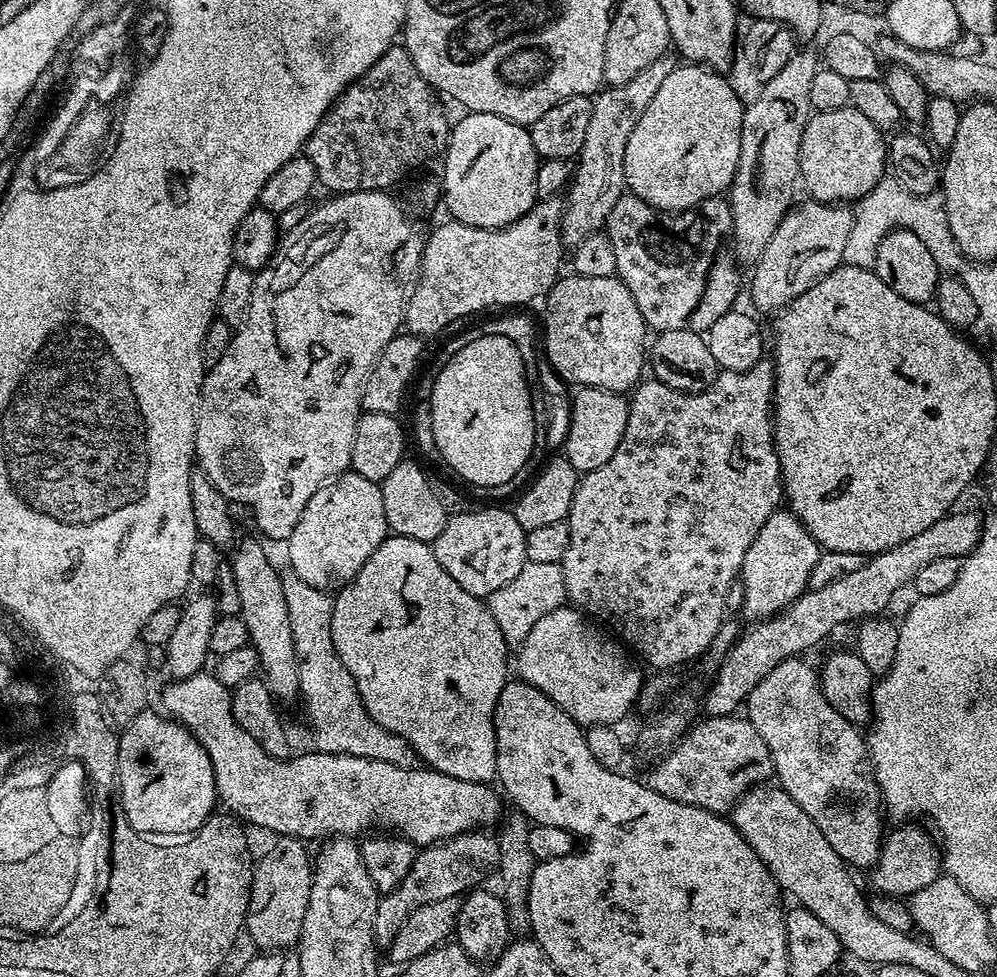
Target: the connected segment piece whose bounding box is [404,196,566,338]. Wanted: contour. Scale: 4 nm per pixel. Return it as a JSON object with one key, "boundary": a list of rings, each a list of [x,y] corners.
{"boundary":[[[552,196],[548,200],[540,200],[533,204],[532,209],[526,213],[520,220],[515,220],[513,224],[506,225],[505,228],[479,228],[478,226],[470,226],[464,224],[461,220],[454,220],[451,218],[445,219],[445,224],[440,224],[433,230],[429,236],[424,240],[424,254],[420,258],[420,266],[418,269],[420,281],[416,284],[416,289],[411,292],[406,300],[406,307],[404,309],[404,324],[407,331],[411,335],[419,336],[421,338],[429,338],[428,336],[436,336],[443,330],[447,324],[452,324],[455,320],[460,320],[463,316],[472,316],[475,312],[484,312],[487,308],[492,308],[497,304],[500,310],[508,310],[511,304],[528,304],[531,300],[536,300],[543,297],[552,289],[552,285],[556,283],[560,272],[560,259],[565,259],[566,245],[560,239],[560,223],[562,222],[562,214],[564,213],[564,200],[560,196]]]}

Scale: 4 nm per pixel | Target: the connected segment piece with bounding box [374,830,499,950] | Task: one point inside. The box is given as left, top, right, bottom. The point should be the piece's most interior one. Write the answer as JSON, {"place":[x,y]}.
{"place":[451,868]}

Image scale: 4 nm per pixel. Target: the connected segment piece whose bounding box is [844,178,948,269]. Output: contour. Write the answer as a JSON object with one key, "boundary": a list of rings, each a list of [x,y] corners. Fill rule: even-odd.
{"boundary":[[[891,178],[880,180],[878,186],[874,186],[874,190],[870,190],[870,194],[855,201],[852,229],[846,238],[844,263],[855,268],[875,269],[880,240],[887,232],[895,232],[897,228],[905,228],[921,234],[929,234],[928,232],[947,233],[948,219],[943,199],[936,194],[931,196],[910,194],[910,190],[906,190],[897,180]]]}

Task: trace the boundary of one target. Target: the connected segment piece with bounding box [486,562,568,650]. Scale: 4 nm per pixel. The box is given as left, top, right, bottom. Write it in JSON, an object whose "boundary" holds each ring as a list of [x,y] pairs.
{"boundary":[[[528,562],[518,570],[518,574],[502,590],[494,590],[494,594],[486,597],[486,603],[494,622],[498,622],[498,630],[502,630],[502,638],[509,649],[519,649],[524,640],[534,630],[534,624],[555,608],[565,607],[568,588],[564,584],[564,569],[560,564],[550,562]]]}

